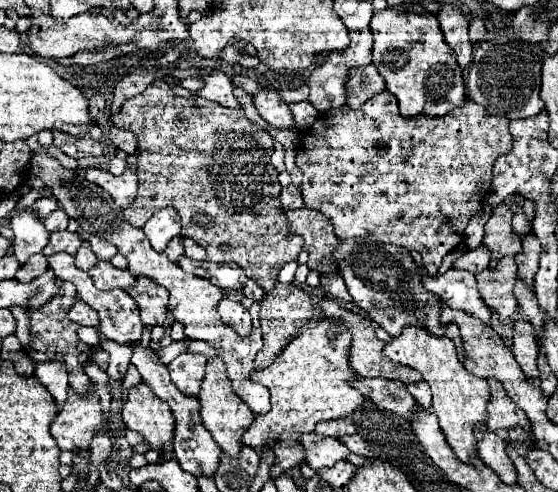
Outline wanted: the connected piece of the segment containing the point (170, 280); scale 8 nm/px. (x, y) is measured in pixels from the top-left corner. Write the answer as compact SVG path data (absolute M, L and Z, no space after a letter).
M33 135L27 140L29 148L33 152L31 156L31 174L41 176L41 180L45 182L45 188L53 194L53 198L57 202L61 202L61 208L75 218L81 224L81 230L87 234L99 234L101 238L109 240L113 246L117 246L119 254L123 254L129 262L129 272L131 274L139 274L139 276L147 276L151 280L155 280L159 286L169 290L169 310L173 312L175 320L183 324L185 328L185 336L191 340L205 340L209 342L217 354L223 358L225 366L227 366L227 376L233 384L233 390L237 392L239 398L243 398L251 410L255 414L265 414L269 410L269 390L261 384L255 384L249 380L249 374L253 370L253 360L255 354L261 350L263 340L261 340L261 328L259 328L259 302L253 304L251 314L253 314L253 334L251 338L241 338L233 328L229 328L227 324L221 322L215 306L221 302L223 298L223 290L213 286L209 280L193 276L185 270L181 270L175 262L171 262L167 258L165 252L155 252L151 248L151 244L147 242L147 236L141 228L131 226L125 218L123 218L123 210L113 202L113 198L101 190L95 188L91 182L87 180L75 180L75 172L73 170L65 170L55 158L49 158L49 154L39 146L37 135Z

